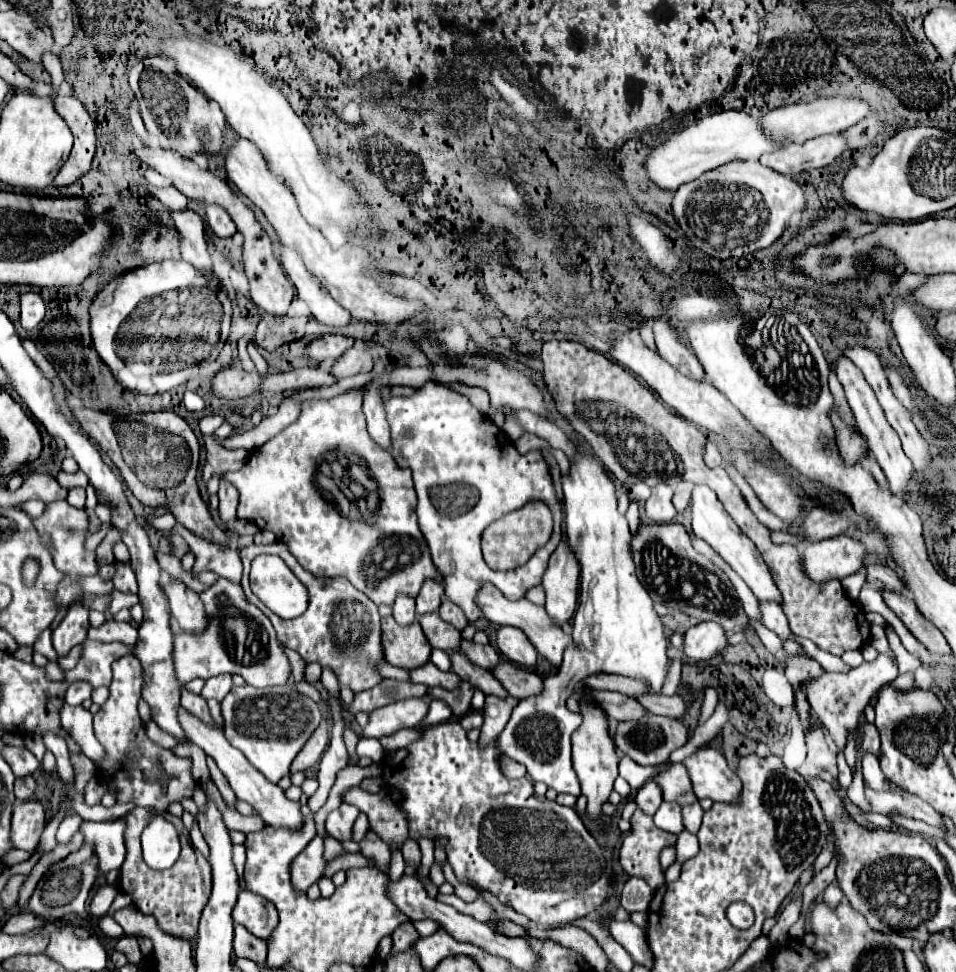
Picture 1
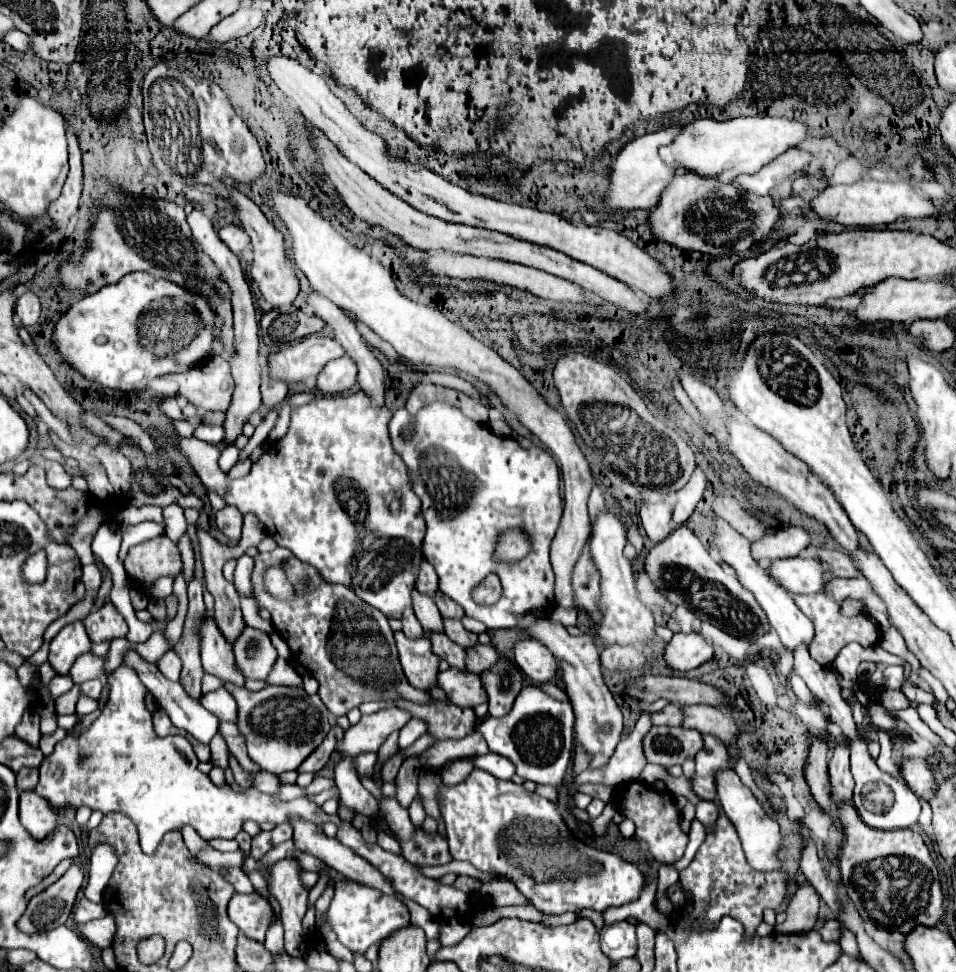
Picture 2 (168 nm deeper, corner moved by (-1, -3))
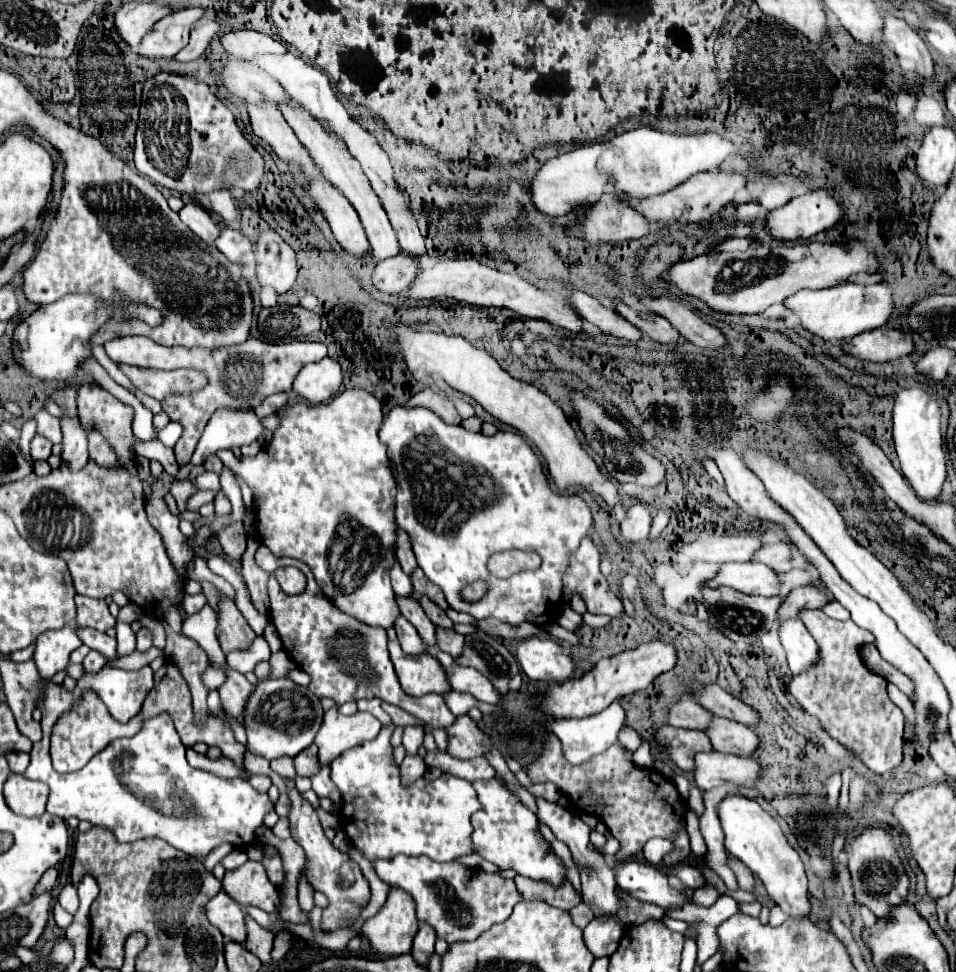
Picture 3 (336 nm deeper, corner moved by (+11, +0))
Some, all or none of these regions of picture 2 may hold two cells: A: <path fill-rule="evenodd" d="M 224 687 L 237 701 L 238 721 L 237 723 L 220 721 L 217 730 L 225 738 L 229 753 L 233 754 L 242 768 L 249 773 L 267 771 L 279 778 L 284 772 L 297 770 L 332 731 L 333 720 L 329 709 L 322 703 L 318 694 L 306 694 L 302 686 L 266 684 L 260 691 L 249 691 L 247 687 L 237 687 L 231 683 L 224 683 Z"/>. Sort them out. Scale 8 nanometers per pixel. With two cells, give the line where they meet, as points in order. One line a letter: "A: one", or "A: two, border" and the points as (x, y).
A: two, border (236, 723), (246, 743), (247, 754), (263, 770)

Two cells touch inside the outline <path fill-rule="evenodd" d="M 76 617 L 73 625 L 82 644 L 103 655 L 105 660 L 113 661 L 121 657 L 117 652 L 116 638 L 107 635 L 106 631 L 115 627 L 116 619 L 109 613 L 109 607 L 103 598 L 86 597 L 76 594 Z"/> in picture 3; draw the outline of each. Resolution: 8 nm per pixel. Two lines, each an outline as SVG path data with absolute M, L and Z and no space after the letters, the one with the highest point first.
M76 594L74 601L76 617L73 625L75 625L75 628L91 628L106 632L108 629L115 627L116 619L109 613L109 607L103 598Z
M76 628L76 630L82 644L103 655L105 660L113 661L121 657L121 654L117 652L116 638L110 637L106 632L97 631L97 629Z

